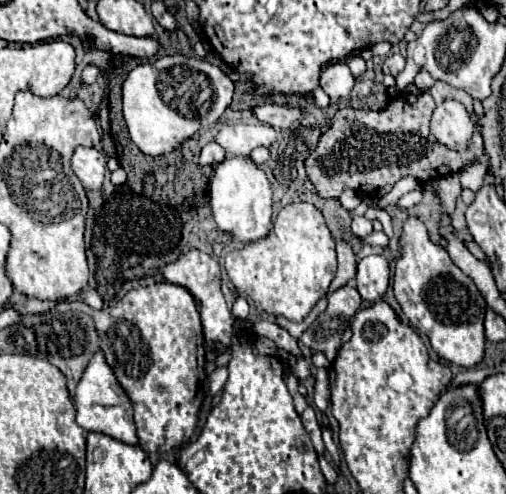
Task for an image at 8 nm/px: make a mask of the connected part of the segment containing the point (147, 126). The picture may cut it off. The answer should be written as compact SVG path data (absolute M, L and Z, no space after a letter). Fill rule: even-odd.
M166 54L154 62L146 62L130 70L122 84L124 118L132 142L146 156L162 156L176 150L184 140L192 138L206 124L224 114L234 92L232 80L206 60L182 54Z

